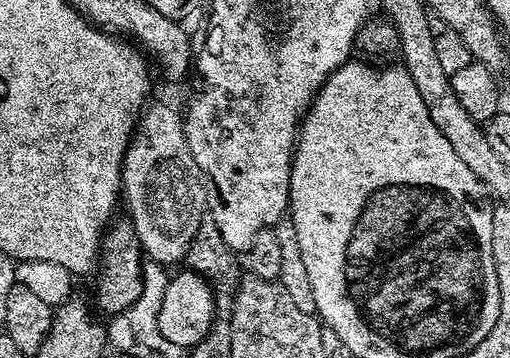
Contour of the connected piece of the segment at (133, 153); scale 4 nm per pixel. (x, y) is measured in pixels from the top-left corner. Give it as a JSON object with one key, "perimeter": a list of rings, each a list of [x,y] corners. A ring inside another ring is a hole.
{"perimeter":[[[153,103],[147,104],[143,108],[139,118],[138,124],[134,126],[134,135],[130,138],[130,146],[126,148],[126,154],[122,160],[122,191],[121,196],[124,198],[124,209],[126,209],[130,214],[128,214],[128,220],[131,225],[134,226],[136,231],[136,239],[139,245],[142,246],[143,254],[149,260],[157,261],[159,265],[163,267],[171,267],[183,260],[186,256],[186,251],[189,249],[192,239],[196,235],[196,231],[200,227],[203,217],[207,216],[208,213],[208,186],[202,176],[202,172],[196,167],[194,162],[194,156],[192,151],[188,151],[188,139],[186,138],[186,126],[184,124],[184,117],[181,112],[178,113],[170,105],[153,105]]]}

